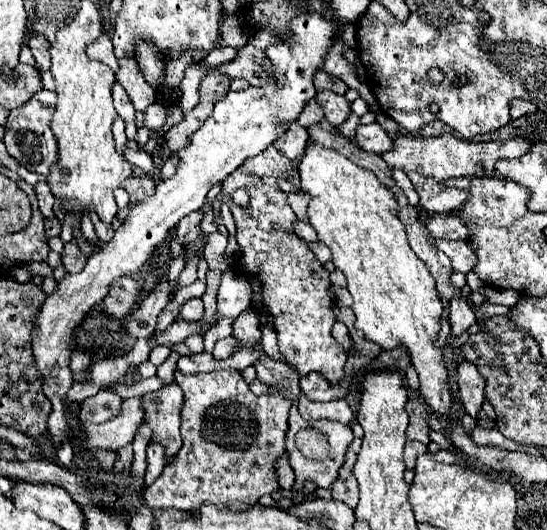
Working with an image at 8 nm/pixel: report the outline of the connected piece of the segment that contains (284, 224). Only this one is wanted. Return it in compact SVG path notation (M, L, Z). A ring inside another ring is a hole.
M270 145L266 151L262 151L262 155L248 159L242 163L242 167L238 167L238 171L228 175L228 179L222 183L222 203L230 207L236 221L236 241L242 249L240 273L252 285L252 309L256 309L258 315L266 315L274 321L278 345L286 363L296 367L300 377L308 375L310 371L318 371L326 375L330 383L338 383L344 375L348 353L330 335L336 321L332 313L332 297L328 293L330 273L314 257L306 241L302 241L298 235L288 235L296 215L286 203L286 193L280 191L278 179L288 179L290 171L292 161L282 157L282 153ZM238 187L250 193L250 205L246 209L234 205L230 199Z

